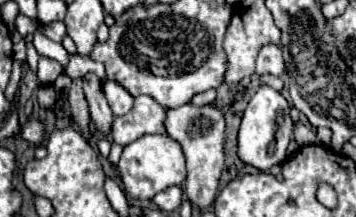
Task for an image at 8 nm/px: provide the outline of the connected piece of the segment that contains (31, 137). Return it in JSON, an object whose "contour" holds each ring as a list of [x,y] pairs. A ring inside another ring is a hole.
{"contour":[[[28,121],[28,123],[20,129],[18,135],[20,135],[22,139],[30,141],[30,143],[40,145],[40,143],[42,143],[42,137],[44,137],[44,125],[42,125],[40,121]]]}

